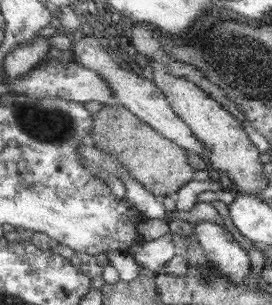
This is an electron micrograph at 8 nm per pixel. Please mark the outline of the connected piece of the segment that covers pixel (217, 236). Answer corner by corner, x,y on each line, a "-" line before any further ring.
203,221
195,226
194,237
206,250
208,259
231,282
241,284
250,271
250,255
236,242
234,235
223,224

